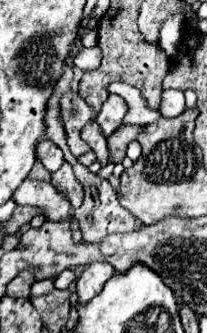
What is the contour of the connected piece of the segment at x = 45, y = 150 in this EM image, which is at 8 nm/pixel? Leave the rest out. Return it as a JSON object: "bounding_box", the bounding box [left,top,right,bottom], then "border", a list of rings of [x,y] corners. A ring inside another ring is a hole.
{"bounding_box":[35,140,63,172],"border":[[[41,140],[35,148],[35,158],[45,166],[47,172],[55,172],[61,168],[61,162],[63,162],[63,154],[61,150],[53,144],[53,142],[47,142],[47,140]]]}

